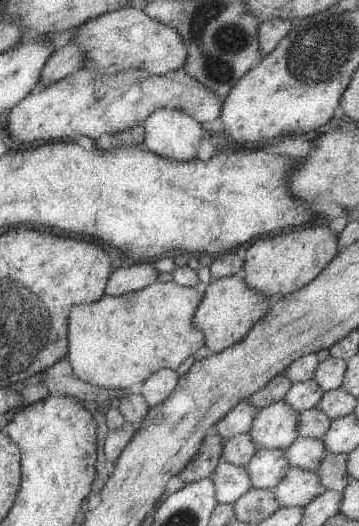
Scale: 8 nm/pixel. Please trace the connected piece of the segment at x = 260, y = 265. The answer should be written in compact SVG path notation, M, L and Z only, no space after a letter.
M327 224L318 228L291 231L288 234L279 232L278 235L254 240L245 251L243 270L240 274L242 282L262 293L262 296L273 300L282 295L290 294L301 286L316 278L322 269L336 256L338 237Z

